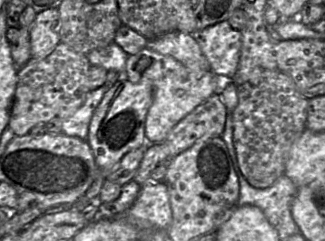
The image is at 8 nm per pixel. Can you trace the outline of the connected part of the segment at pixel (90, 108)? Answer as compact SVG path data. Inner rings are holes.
M105 85L89 91L86 100L69 118L63 120L62 133L87 140L91 118L108 91Z

